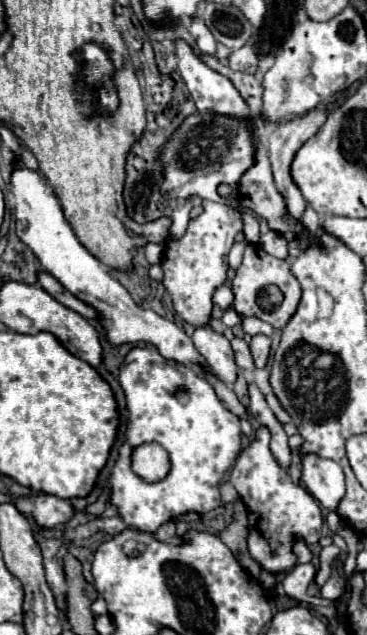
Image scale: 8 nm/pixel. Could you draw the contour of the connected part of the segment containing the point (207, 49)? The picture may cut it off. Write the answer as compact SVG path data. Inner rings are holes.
M193 17L191 19L191 27L189 27L189 33L195 37L197 41L197 47L203 55L215 55L215 47L217 47L217 41L213 39L211 31L207 29L207 25L203 25L203 21L199 17Z

